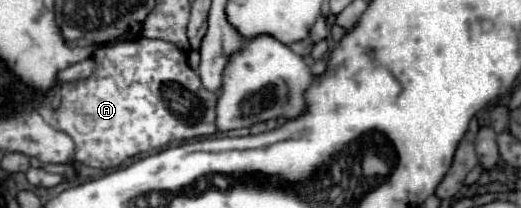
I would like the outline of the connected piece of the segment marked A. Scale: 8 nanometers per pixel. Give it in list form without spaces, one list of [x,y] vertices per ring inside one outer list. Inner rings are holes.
[[[136,38],[130,42],[118,42],[106,48],[98,48],[94,52],[94,60],[94,74],[86,80],[62,84],[56,108],[44,114],[50,126],[72,136],[76,144],[78,162],[92,168],[116,168],[128,158],[156,148],[164,148],[170,142],[192,140],[216,132],[214,108],[218,94],[208,92],[202,86],[198,74],[190,70],[186,54],[178,50],[174,44],[164,40]]]

